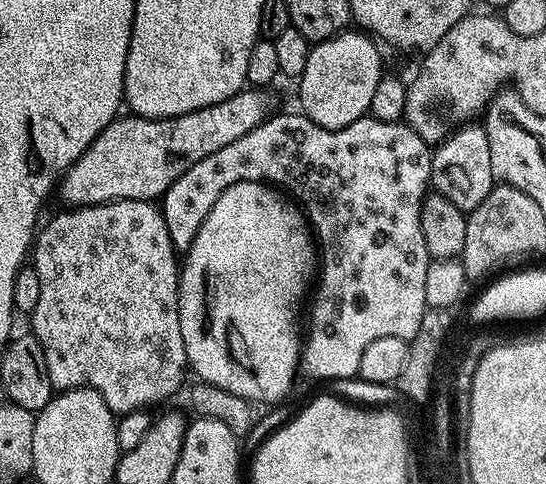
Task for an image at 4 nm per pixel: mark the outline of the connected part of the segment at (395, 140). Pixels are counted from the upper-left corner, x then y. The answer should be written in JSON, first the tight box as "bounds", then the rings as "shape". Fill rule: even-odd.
{"bounds":[159,114,433,382],"shape":[[[296,114],[297,116],[277,115],[270,115],[268,120],[255,126],[255,130],[243,134],[243,138],[238,138],[235,142],[223,146],[223,150],[215,150],[215,154],[207,154],[207,158],[195,162],[195,166],[191,166],[191,170],[179,174],[179,178],[175,178],[175,182],[171,182],[171,186],[159,200],[161,213],[167,222],[167,234],[171,234],[171,242],[178,253],[188,252],[193,244],[195,234],[199,234],[199,226],[203,222],[203,218],[207,218],[207,214],[211,214],[211,206],[215,206],[219,194],[223,194],[223,190],[227,186],[240,180],[272,182],[284,189],[286,193],[292,194],[311,225],[315,244],[319,249],[319,279],[316,281],[315,291],[312,293],[314,296],[313,305],[309,308],[309,328],[307,324],[307,331],[303,336],[300,371],[304,375],[306,372],[307,375],[314,376],[317,380],[326,380],[326,382],[356,377],[359,373],[359,362],[363,362],[363,354],[367,351],[367,346],[371,346],[371,342],[375,342],[379,338],[403,338],[411,341],[424,320],[427,309],[423,294],[427,290],[427,266],[431,257],[427,250],[427,242],[423,242],[421,204],[431,188],[433,153],[430,145],[426,144],[423,138],[419,138],[419,134],[415,134],[415,130],[411,130],[409,125],[404,122],[383,122],[367,114],[362,120],[351,122],[351,126],[343,126],[343,130],[327,130],[323,126],[311,122],[304,114]]]}

